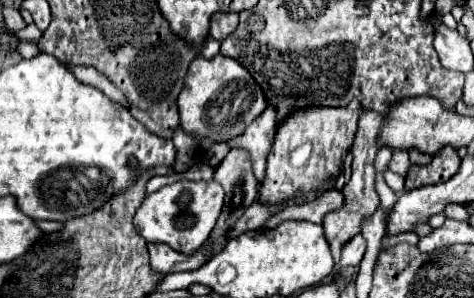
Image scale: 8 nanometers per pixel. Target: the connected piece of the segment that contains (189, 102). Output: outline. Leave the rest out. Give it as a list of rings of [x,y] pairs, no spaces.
[[[218,55],[212,61],[196,57],[184,77],[184,89],[178,95],[178,109],[184,133],[200,135],[206,139],[234,139],[246,131],[266,109],[264,93],[256,87],[256,81],[248,71],[236,63],[236,59]]]

